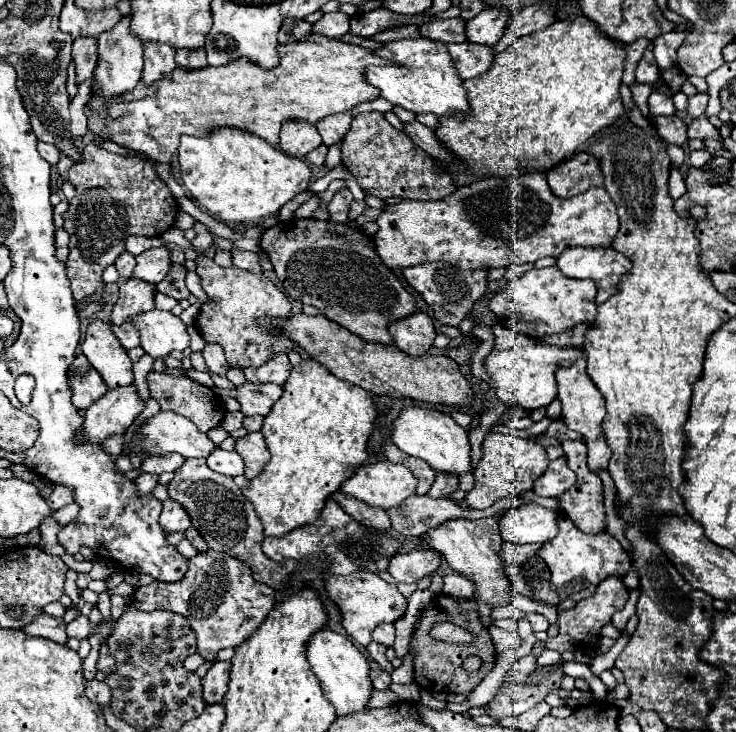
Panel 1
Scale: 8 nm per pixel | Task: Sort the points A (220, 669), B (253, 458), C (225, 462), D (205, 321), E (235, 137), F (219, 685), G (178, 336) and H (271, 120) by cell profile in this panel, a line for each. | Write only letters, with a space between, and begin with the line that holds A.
A F
B
C
D
E
G
H

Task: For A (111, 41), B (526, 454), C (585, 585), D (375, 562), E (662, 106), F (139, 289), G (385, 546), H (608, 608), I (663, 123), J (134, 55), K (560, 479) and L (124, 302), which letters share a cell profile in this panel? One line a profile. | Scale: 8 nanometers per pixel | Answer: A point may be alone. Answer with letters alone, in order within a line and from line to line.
A J
B
C
D G
E
F L
H
I
K

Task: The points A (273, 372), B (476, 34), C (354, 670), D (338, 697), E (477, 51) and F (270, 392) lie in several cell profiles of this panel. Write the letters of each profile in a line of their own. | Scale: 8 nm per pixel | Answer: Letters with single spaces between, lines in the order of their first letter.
A
B
C D
E
F

